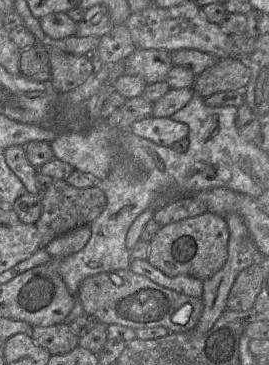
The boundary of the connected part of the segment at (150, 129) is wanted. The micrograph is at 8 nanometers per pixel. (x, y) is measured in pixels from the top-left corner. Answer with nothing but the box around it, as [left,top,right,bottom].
[128,116,189,147]

